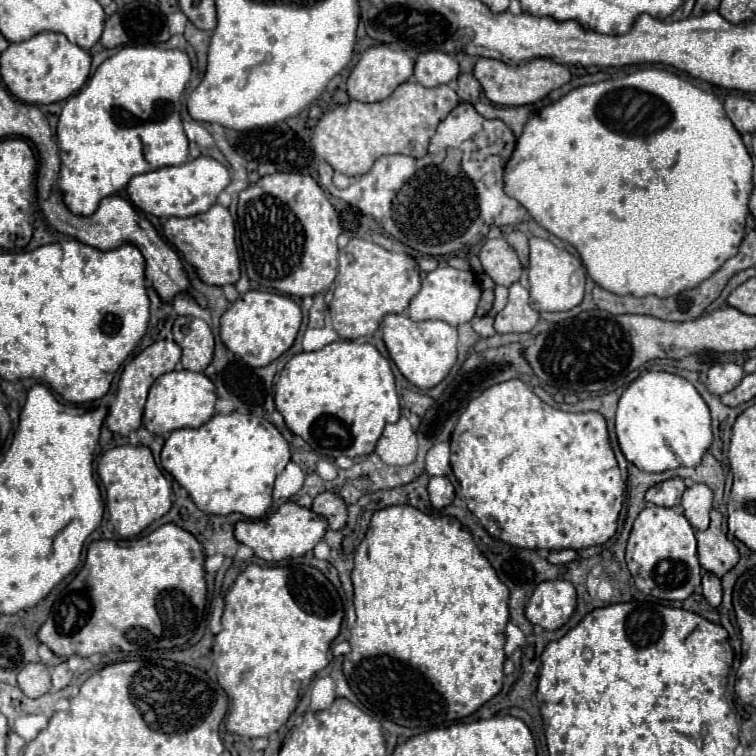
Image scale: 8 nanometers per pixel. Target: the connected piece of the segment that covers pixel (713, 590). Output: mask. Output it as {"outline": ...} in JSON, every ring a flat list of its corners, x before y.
{"outline":[[706,572,702,576,702,588,704,588,704,598,708,600,710,606,720,606,722,602,722,586,720,586,720,578,716,578,714,574]]}

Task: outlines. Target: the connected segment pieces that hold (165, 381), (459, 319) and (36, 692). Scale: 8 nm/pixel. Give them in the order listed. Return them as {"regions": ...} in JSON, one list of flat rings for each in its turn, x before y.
{"regions":[[[174,370,162,374,160,378,156,378,156,382,148,392,144,410,144,428,160,436,166,436,168,432,178,428,200,428,202,424,206,424,206,420,210,420,210,416,216,414,214,402,216,402,214,384,202,372]],[[438,266,436,270,426,274,420,292,412,298,408,306,408,316,412,320,444,320,452,326,458,326,474,318,480,292,480,284,472,272,456,270,450,266]],[[26,664,18,674,18,686,28,698,40,698,50,692,50,668,46,664]]]}

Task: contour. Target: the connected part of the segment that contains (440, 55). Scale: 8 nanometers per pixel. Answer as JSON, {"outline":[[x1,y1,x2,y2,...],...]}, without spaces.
{"outline":[[424,52,416,58,414,78,422,86,440,86,456,80,460,74,458,62,454,56,444,52]]}

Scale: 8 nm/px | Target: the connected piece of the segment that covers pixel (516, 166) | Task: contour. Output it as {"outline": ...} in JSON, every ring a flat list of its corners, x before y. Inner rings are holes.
{"outline":[[654,66,639,68,624,78,612,78,596,84,580,86,568,92,558,102,544,106,538,110,526,124,522,136,516,142,516,150,506,164,504,172,506,192,508,196,516,198,528,214,550,234,558,236,560,240,572,244,584,266,588,276,604,290,614,294,632,294,632,296,658,296,668,298,682,290,696,288,702,280,712,276,730,256,738,254,738,246,746,234,746,216,748,216,748,200,754,190,752,186,752,158,736,132,730,124,730,118,724,112,724,106,712,92,704,91,686,82,674,72,656,70]]}

